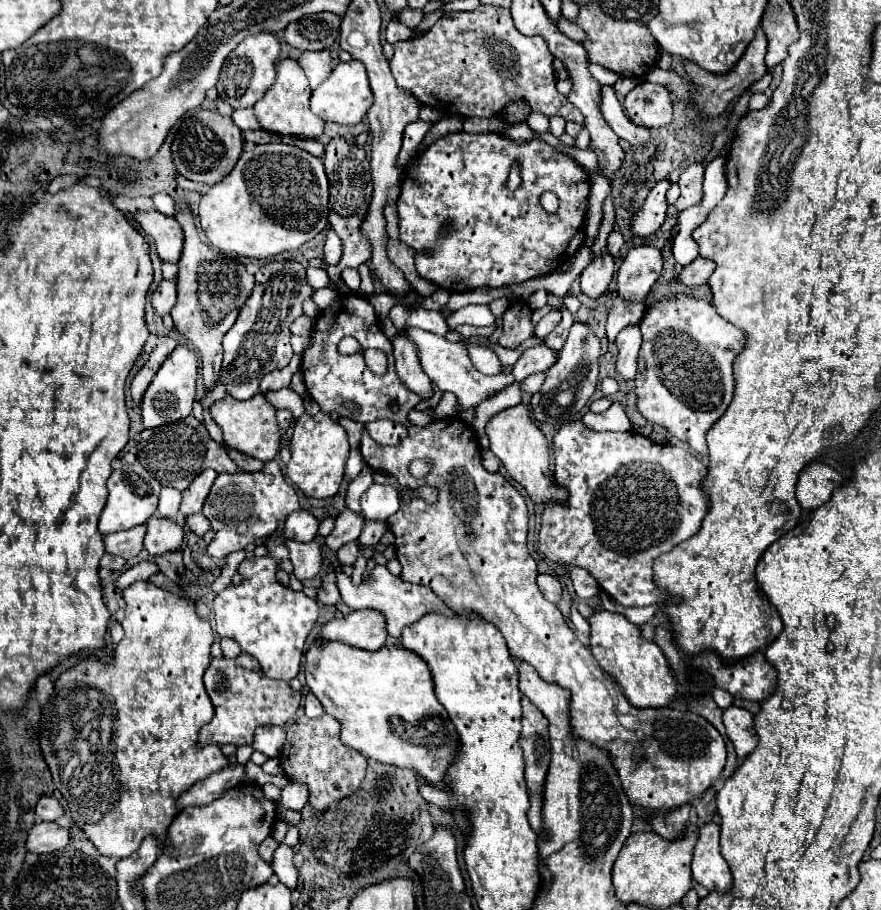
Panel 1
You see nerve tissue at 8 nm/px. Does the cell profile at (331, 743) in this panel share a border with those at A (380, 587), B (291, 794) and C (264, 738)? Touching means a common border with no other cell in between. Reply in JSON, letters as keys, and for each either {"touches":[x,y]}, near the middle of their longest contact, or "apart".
{"A":"apart","B":{"touches":[306,787]},"C":{"touches":[284,743]}}

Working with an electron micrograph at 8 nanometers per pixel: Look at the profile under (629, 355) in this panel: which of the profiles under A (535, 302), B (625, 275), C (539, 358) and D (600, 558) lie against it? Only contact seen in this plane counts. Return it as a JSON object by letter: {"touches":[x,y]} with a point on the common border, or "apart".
{"A":"apart","B":"apart","C":"apart","D":"apart"}

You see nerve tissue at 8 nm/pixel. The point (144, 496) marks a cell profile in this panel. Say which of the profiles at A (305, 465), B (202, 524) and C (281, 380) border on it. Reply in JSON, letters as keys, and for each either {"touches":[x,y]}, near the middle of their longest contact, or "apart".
{"A":"apart","B":"apart","C":"apart"}

